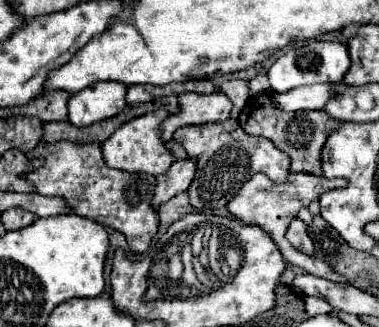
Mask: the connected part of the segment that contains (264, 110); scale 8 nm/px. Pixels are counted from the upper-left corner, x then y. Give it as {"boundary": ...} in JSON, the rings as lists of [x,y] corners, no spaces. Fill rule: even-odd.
{"boundary":[[[253,95],[239,115],[239,125],[249,135],[261,135],[271,139],[281,151],[291,157],[291,171],[307,171],[313,175],[321,175],[321,149],[329,131],[341,127],[341,121],[331,119],[325,111],[303,111],[303,113],[289,113],[281,111],[269,95]]]}

